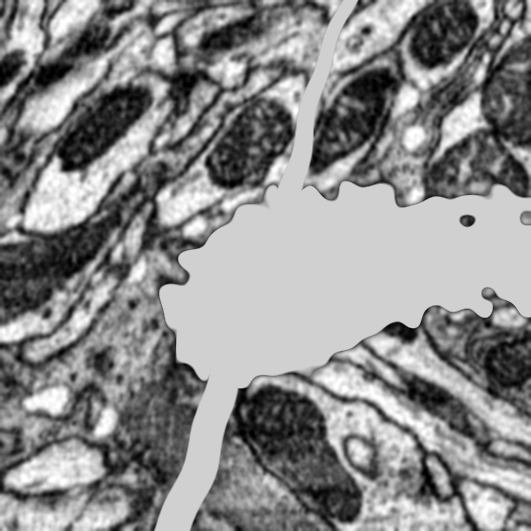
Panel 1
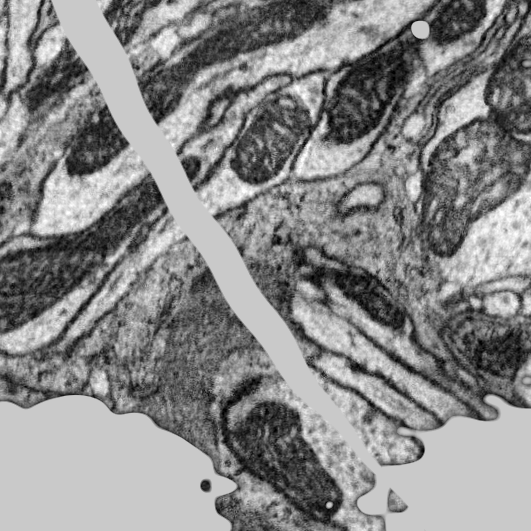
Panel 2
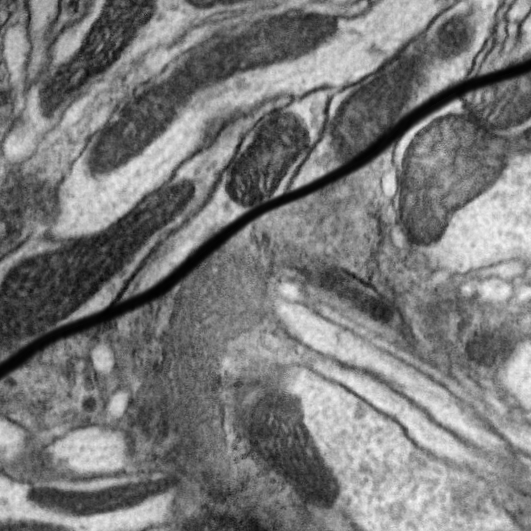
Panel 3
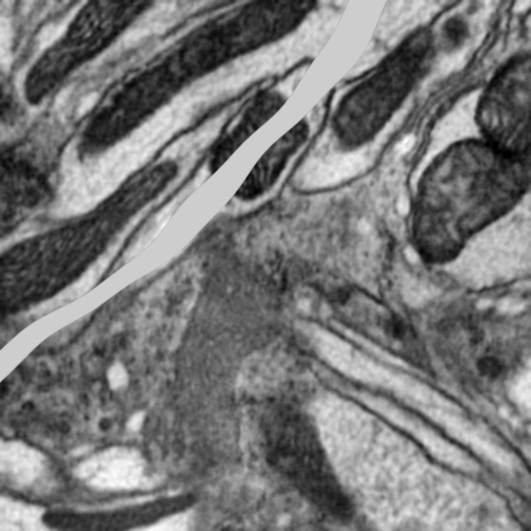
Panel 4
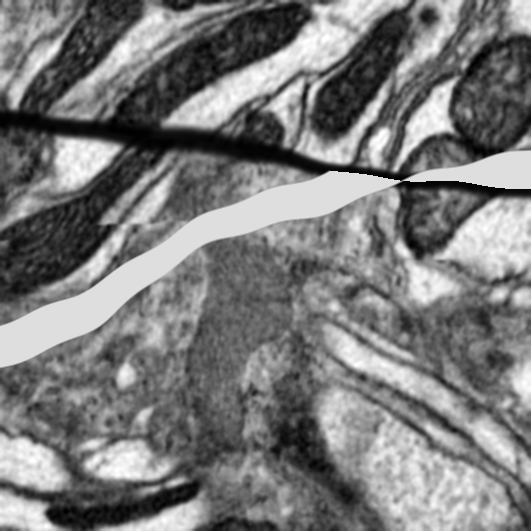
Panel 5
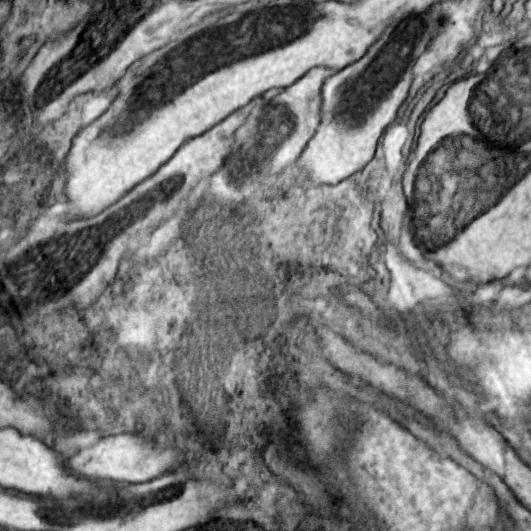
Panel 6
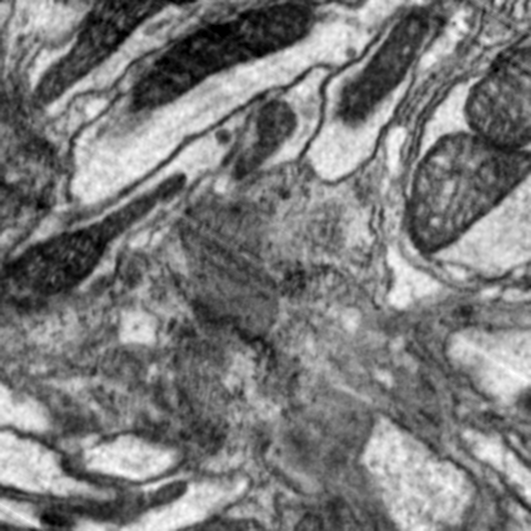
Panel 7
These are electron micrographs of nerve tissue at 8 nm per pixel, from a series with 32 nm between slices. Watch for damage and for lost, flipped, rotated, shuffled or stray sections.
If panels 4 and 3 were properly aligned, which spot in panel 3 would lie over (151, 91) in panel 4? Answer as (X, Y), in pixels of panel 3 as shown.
(160, 104)

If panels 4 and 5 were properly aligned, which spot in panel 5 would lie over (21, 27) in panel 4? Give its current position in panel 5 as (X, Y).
(17, 44)

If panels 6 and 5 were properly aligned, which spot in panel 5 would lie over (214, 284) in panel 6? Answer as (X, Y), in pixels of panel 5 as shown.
(229, 279)

